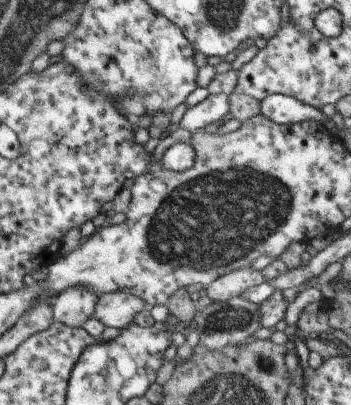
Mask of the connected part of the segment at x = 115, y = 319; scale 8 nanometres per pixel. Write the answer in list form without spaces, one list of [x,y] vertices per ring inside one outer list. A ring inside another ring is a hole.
[[[118,291],[99,297],[94,318],[101,320],[104,326],[122,329],[133,323],[136,314],[149,308],[148,302],[144,302],[142,298],[130,292]]]

